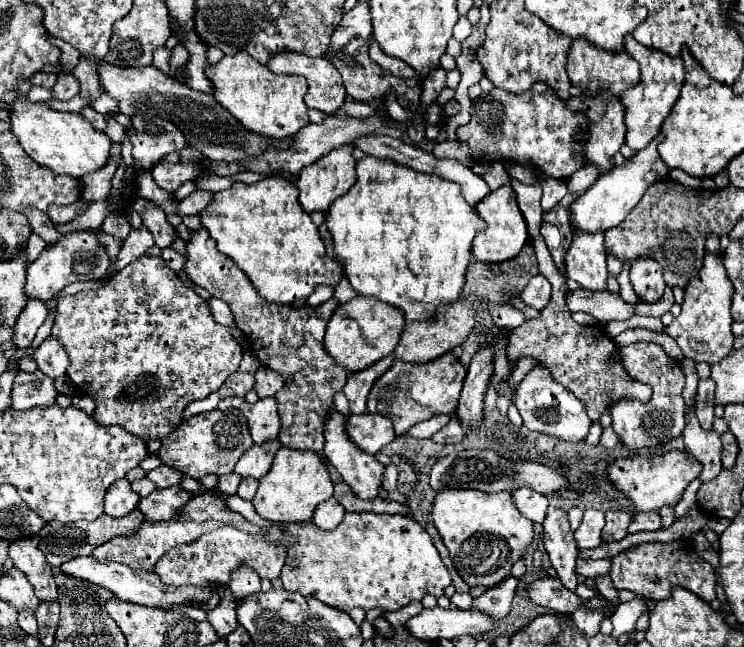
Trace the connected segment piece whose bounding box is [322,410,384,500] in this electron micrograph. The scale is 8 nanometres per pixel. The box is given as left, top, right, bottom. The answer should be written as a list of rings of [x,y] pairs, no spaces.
[[[332,410],[332,414],[328,416],[328,422],[326,422],[326,434],[324,434],[326,436],[326,444],[324,444],[322,454],[340,472],[342,480],[354,490],[354,494],[358,498],[362,498],[362,500],[374,500],[378,496],[380,486],[382,486],[384,466],[372,454],[366,454],[366,452],[362,452],[360,448],[356,448],[354,444],[348,442],[348,436],[344,432],[344,420],[346,420],[346,416],[342,416],[340,412]]]

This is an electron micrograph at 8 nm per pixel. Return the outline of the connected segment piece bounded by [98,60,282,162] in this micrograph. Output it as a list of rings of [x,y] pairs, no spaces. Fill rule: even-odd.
[[[98,62],[98,78],[104,92],[118,100],[118,112],[126,116],[164,116],[166,120],[174,122],[182,134],[186,136],[186,142],[204,154],[210,160],[224,160],[224,162],[236,162],[246,160],[254,154],[262,154],[270,142],[282,144],[282,140],[270,140],[258,134],[252,134],[240,126],[240,122],[226,112],[210,94],[192,90],[180,80],[170,78],[168,74],[160,72],[154,66],[146,68],[122,68],[122,66],[110,66],[108,62]]]

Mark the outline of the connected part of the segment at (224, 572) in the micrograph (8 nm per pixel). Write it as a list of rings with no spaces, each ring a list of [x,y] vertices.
[[[226,524],[218,526],[190,544],[174,546],[156,562],[154,572],[166,586],[228,586],[230,574],[234,574],[238,566],[250,566],[260,578],[276,580],[286,558],[286,548],[280,546],[282,532],[280,528],[264,528],[262,532],[264,536],[250,536],[238,528],[226,528]]]

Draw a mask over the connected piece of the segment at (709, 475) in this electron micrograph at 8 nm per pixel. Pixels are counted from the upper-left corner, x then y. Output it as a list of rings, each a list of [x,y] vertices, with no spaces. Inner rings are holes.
[[[690,412],[686,416],[686,428],[682,432],[684,436],[684,450],[686,454],[690,454],[694,460],[698,460],[702,464],[702,472],[698,476],[700,482],[710,482],[714,480],[720,470],[720,452],[722,452],[722,442],[720,442],[720,434],[718,432],[706,432],[700,428],[696,414]]]

